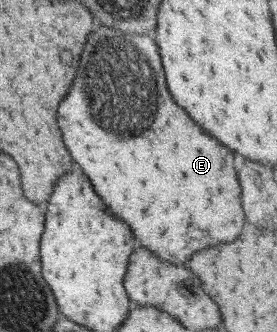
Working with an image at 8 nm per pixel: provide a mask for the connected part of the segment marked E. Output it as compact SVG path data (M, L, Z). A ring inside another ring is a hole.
M106 26L94 30L84 46L74 86L60 104L58 126L96 194L160 260L184 264L198 250L240 236L244 212L234 156L172 100L152 38L120 34ZM112 54L120 54L120 74ZM108 86L114 90L111 104Z

